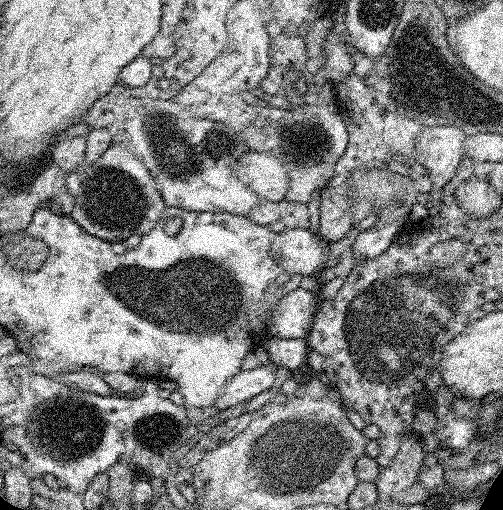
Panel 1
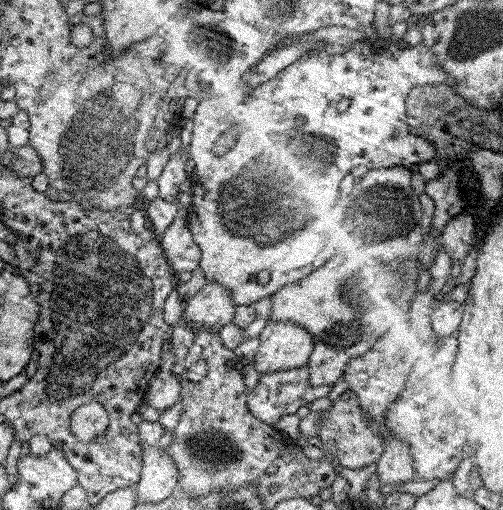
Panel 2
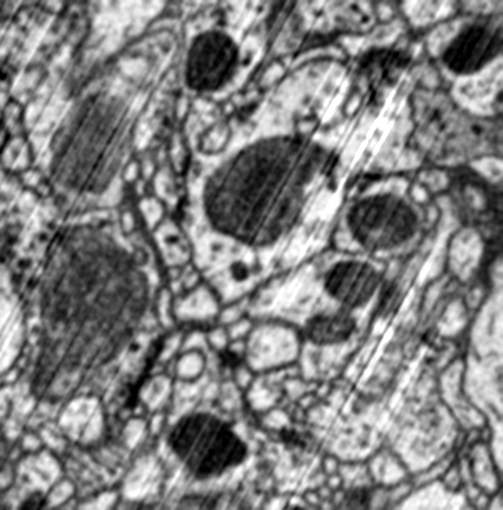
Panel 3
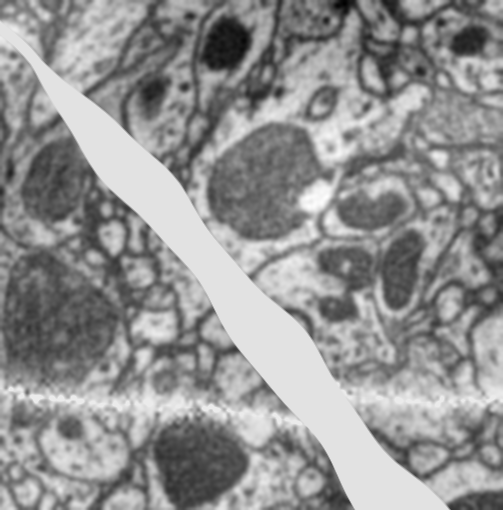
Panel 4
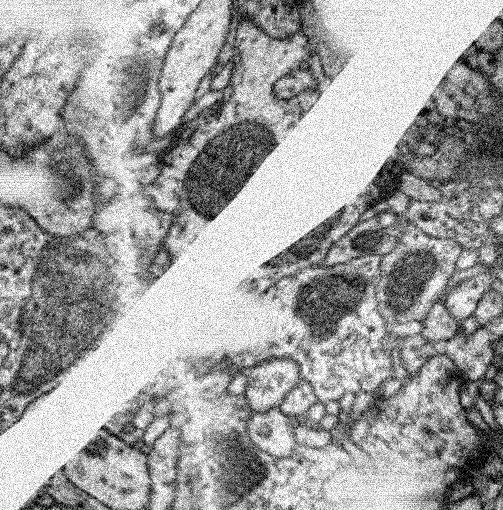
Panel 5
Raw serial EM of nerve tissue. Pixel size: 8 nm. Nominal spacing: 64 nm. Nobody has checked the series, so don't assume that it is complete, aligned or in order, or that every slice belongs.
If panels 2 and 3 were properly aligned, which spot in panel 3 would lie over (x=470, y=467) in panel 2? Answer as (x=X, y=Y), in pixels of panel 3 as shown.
(x=463, y=460)

